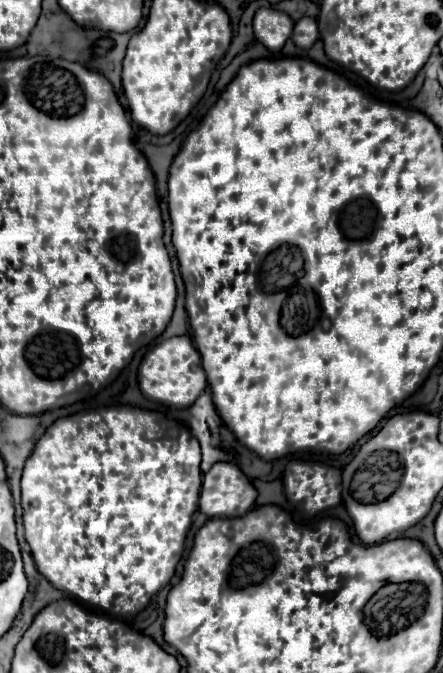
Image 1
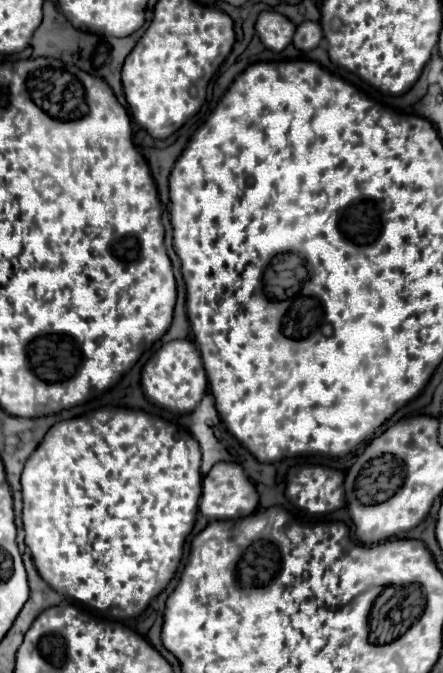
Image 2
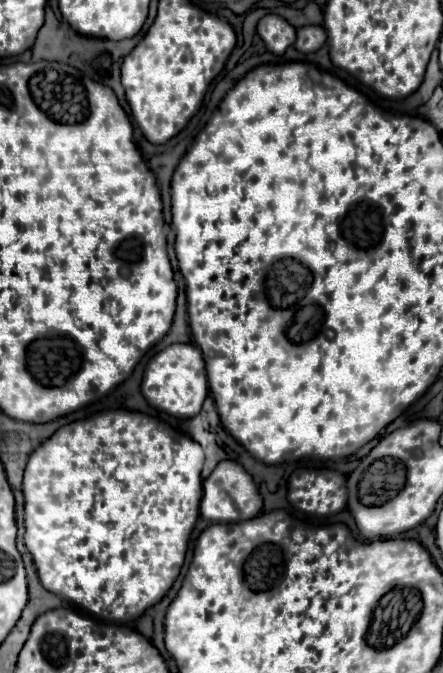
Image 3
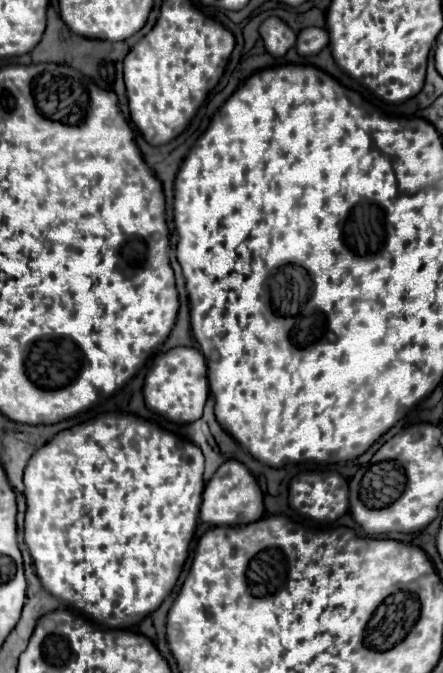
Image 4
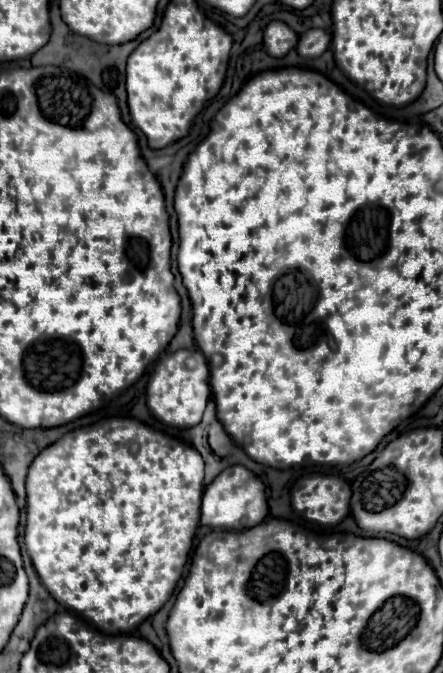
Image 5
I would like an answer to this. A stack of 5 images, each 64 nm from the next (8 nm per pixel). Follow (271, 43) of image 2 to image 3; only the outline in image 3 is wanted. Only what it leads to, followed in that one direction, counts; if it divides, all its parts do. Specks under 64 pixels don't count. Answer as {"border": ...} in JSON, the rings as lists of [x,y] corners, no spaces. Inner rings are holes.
{"border":[[[266,14],[258,22],[258,34],[262,36],[262,40],[266,42],[266,48],[272,54],[284,54],[286,48],[292,46],[296,40],[294,28],[276,14]]]}

